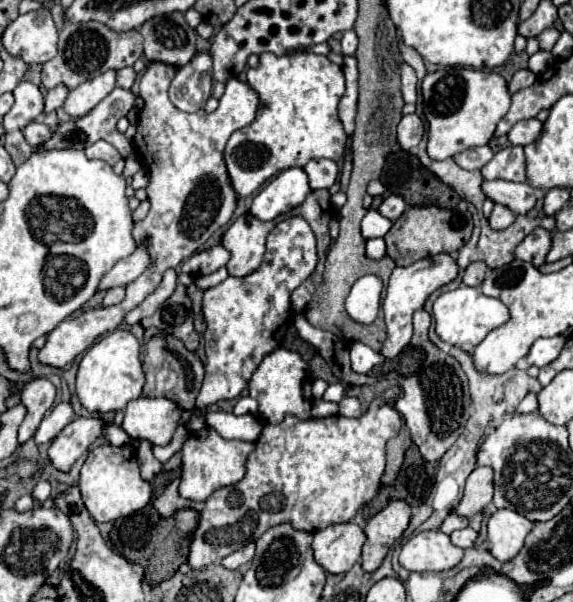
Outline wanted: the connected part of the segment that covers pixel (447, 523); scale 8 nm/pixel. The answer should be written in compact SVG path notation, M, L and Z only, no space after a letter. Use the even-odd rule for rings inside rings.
M449 513L449 517L443 521L443 525L441 525L441 531L443 533L447 533L447 535L451 535L453 531L457 531L457 529L465 529L467 527L467 519L465 517L459 517L457 513Z

